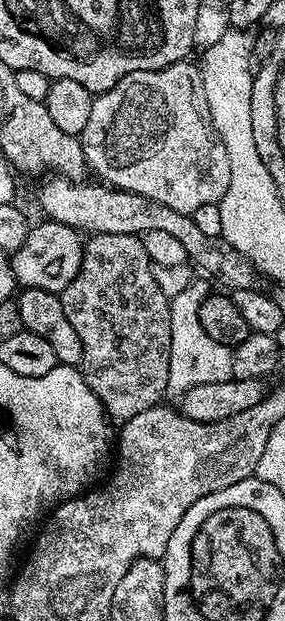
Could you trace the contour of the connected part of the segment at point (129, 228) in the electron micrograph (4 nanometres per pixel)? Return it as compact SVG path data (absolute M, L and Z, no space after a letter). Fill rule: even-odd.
M57 176L49 180L51 182L44 183L42 191L38 194L38 202L46 213L43 215L49 221L71 226L72 229L85 232L87 235L137 234L141 236L148 230L168 232L175 240L180 240L180 244L184 244L187 259L198 270L202 269L203 275L209 276L214 282L218 281L222 285L219 287L230 292L251 289L252 267L249 260L221 237L204 236L204 232L196 228L193 217L176 212L151 198L130 194L126 190L115 190L105 184L86 186L85 183L72 182Z

